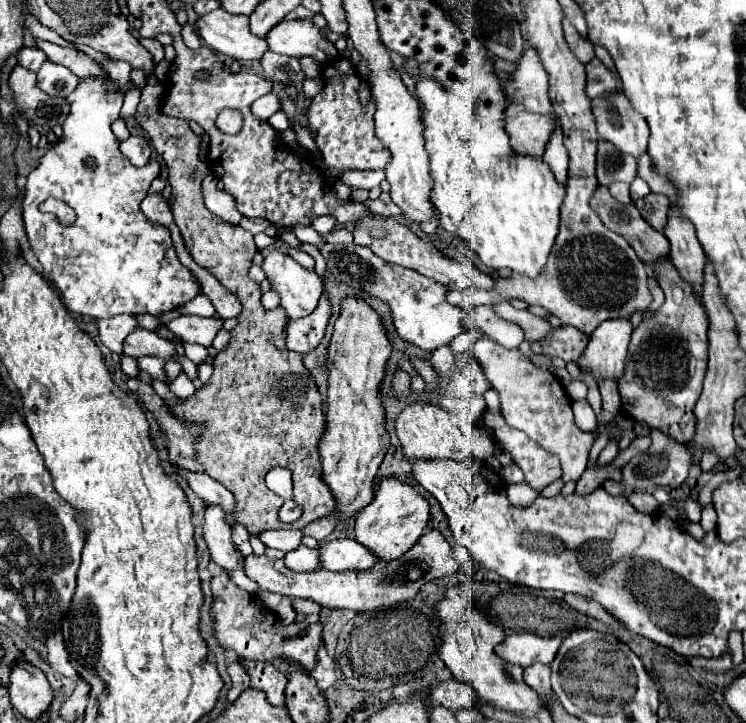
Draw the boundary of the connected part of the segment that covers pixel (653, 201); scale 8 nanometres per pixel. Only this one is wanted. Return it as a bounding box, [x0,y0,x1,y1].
[635,194,669,230]

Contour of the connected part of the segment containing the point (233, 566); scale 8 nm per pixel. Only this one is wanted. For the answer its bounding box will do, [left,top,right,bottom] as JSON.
[203,506,243,570]

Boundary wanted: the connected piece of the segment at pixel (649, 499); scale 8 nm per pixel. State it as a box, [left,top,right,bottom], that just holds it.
[629,492,659,514]

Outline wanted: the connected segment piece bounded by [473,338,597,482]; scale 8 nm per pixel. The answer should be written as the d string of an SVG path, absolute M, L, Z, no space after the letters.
M483 338L473 344L473 354L477 356L487 380L499 392L501 398L501 414L507 424L523 430L531 440L545 450L557 454L561 458L563 480L579 480L587 468L589 450L595 442L595 432L583 432L577 428L571 410L571 398L565 394L563 384L555 374L551 374L543 366L535 366L527 356L523 356L517 348L509 350L499 346L497 342Z

